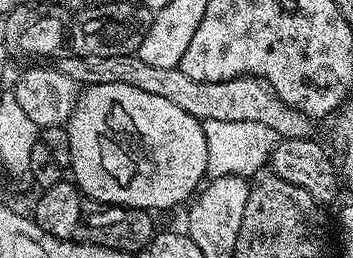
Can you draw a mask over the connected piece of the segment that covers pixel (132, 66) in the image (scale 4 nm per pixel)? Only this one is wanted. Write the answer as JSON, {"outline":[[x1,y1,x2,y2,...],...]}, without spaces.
{"outline":[[137,53,99,58,69,57,59,57,59,62,56,62,57,69,62,70,64,76,72,76,72,80,76,80,83,87,96,84,132,84,132,88,140,88,140,92,160,96,163,100,176,104,176,108,184,108,188,116,197,118,201,123,208,120,256,121,274,128,283,139,309,138,312,134,312,119,288,108,284,100,276,96,274,87,268,85,263,78,247,76,219,82,201,82,192,80,192,76,184,76,181,68,176,66,156,68,152,64,144,64,144,60,140,60]]}

